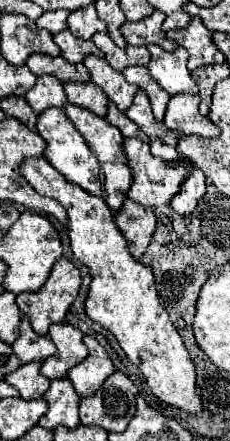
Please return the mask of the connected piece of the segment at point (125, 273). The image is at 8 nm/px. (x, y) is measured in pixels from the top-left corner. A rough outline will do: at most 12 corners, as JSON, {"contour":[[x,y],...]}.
{"contour":[[43,156],[23,178],[67,210],[87,316],[149,390],[199,412],[195,366],[105,200]]}

